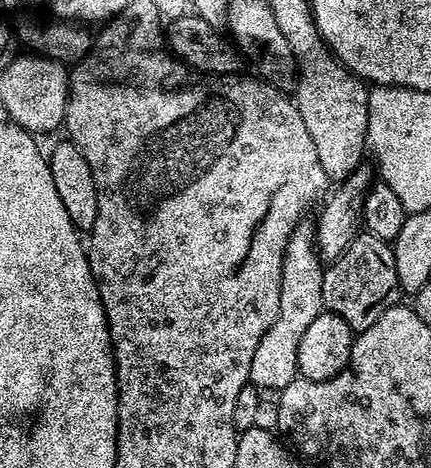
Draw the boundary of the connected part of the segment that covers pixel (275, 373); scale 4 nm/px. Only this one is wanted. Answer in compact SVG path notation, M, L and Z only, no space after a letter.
M303 220L290 234L290 239L286 242L284 252L284 264L282 265L282 279L280 280L280 312L276 320L272 320L272 328L260 336L260 344L256 344L256 352L252 356L252 368L250 369L249 385L258 387L259 391L274 390L281 392L292 384L294 378L299 377L298 357L300 356L300 339L304 332L312 325L312 320L324 312L322 304L322 271L324 263L318 256L318 251L314 249L314 222Z

